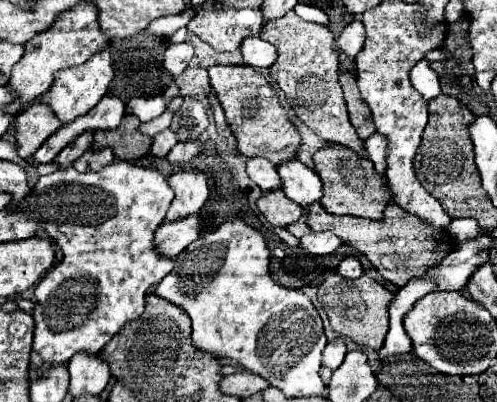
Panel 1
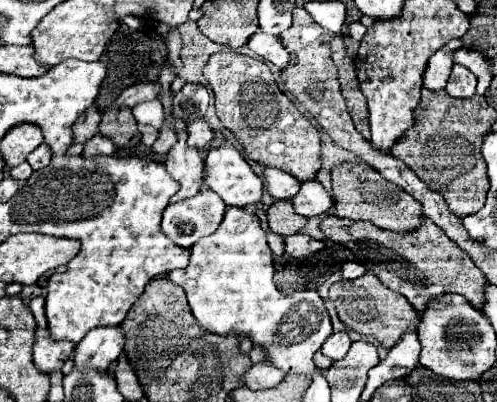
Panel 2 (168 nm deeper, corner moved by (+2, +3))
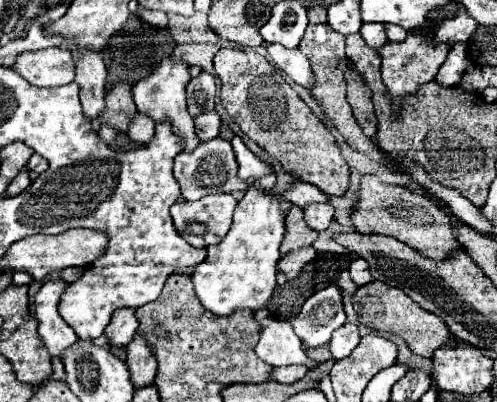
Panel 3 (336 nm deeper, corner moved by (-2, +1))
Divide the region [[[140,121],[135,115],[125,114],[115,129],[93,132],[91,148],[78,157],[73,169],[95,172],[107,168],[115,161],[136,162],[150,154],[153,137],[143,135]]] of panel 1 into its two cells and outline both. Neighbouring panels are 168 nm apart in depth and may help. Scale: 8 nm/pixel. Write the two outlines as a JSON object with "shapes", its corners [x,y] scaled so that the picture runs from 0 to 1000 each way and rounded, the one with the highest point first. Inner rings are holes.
{"shapes":[[[[252,284],[231,321],[187,328],[183,373],[223,371],[233,400],[274,403],[302,383],[308,341],[288,336],[272,286]]],[[[213,368],[197,376],[181,371],[149,400],[145,418],[165,430],[191,428],[201,425],[201,420],[215,418],[217,408],[231,400],[231,391],[223,371]]]]}

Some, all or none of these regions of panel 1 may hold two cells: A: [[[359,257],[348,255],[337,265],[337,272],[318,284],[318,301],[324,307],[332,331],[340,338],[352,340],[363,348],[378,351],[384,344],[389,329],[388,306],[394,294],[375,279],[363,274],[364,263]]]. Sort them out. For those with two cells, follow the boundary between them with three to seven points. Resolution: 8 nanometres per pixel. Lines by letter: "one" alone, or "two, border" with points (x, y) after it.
A: two, border (337, 271), (347, 278), (355, 278), (363, 274)

